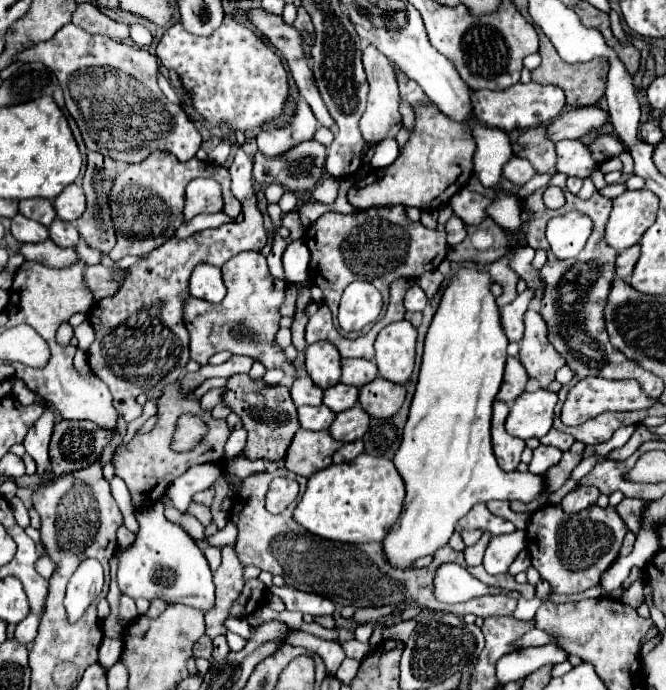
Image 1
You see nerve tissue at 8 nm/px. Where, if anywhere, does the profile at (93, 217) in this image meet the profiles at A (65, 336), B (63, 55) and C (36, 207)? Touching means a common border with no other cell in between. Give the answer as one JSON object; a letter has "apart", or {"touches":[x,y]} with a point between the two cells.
{"A":"apart","B":{"touches":[106,155]},"C":"apart"}

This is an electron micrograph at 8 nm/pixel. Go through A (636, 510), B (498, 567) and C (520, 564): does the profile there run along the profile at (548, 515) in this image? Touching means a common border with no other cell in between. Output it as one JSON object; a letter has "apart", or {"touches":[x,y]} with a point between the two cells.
{"A":{"touches":[621,518]},"B":{"touches":[526,538]},"C":{"touches":[529,556]}}

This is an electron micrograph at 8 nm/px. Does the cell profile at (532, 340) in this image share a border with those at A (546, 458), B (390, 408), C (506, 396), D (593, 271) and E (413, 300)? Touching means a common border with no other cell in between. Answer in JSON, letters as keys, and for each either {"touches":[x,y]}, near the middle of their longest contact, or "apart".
{"A":"apart","B":"apart","C":{"touches":[523,367]},"D":{"touches":[549,340]},"E":"apart"}

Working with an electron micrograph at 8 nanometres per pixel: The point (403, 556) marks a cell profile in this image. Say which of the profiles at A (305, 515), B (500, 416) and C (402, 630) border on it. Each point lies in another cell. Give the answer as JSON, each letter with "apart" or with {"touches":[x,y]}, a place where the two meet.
{"A":{"touches":[403,500]},"B":{"touches":[492,445]},"C":"apart"}

